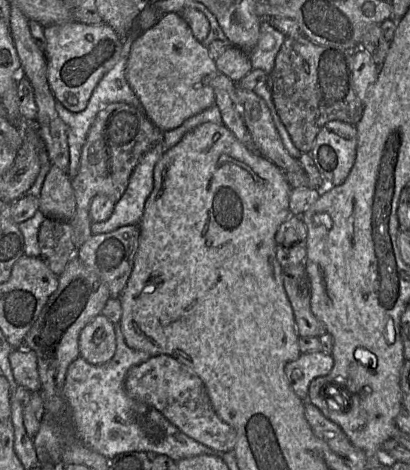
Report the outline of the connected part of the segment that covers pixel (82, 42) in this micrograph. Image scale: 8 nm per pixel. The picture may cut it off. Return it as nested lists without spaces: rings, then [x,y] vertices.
[[[68,21],[44,27],[44,35],[50,89],[55,99],[69,111],[81,112],[87,107],[98,82],[118,62],[123,41],[115,30],[105,23],[85,24]]]

